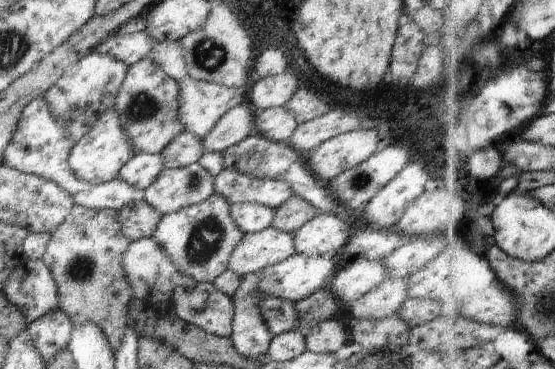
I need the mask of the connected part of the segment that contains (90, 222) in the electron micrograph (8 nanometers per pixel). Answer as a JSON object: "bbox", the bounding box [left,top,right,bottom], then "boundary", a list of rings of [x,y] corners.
{"bbox":[42,205,134,352],"boundary":[[[74,205],[72,212],[65,218],[63,224],[51,235],[51,240],[49,240],[42,257],[53,276],[55,284],[57,284],[59,311],[71,320],[73,327],[84,326],[85,324],[99,326],[113,352],[121,346],[123,336],[130,328],[128,307],[134,293],[123,267],[125,250],[127,250],[130,242],[131,240],[125,238],[121,232],[117,209],[99,210]]]}

